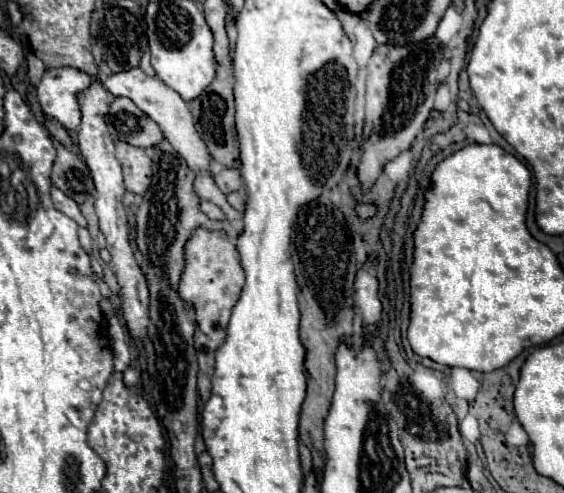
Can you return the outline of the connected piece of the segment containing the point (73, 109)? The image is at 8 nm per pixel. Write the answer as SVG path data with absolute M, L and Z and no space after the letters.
M61 68L47 72L37 86L39 104L47 118L57 120L65 130L75 131L81 122L81 110L77 94L93 82L85 72L73 68Z

